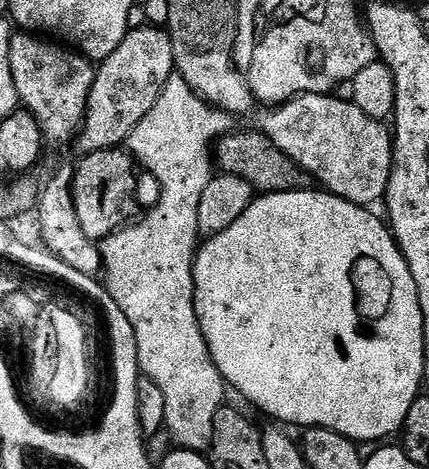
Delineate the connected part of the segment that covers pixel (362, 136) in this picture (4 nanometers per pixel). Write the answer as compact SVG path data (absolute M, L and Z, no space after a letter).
M303 93L291 101L267 110L259 128L299 169L303 169L313 182L321 181L327 192L346 199L355 205L375 206L375 201L383 202L388 192L392 174L392 135L387 124L376 121L366 111L362 111L351 99L344 101L337 95L326 93Z

